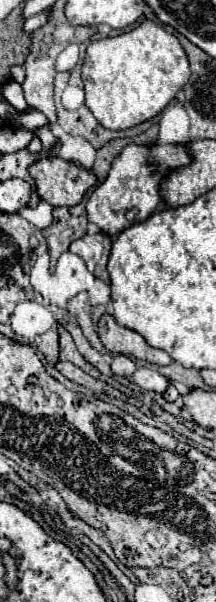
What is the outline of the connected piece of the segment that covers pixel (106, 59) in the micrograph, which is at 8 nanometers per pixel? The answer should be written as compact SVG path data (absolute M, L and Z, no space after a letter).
M144 20L134 30L114 38L90 42L82 64L86 106L94 118L110 130L126 130L154 118L174 100L188 78L190 66L182 44L152 20Z

